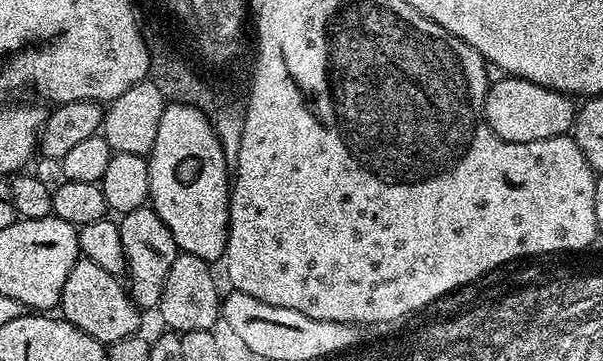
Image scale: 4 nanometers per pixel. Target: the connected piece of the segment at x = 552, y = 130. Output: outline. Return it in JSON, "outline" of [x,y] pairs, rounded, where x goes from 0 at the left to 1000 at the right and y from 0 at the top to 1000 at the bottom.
{"outline":[[[831,211],[819,224],[811,244],[811,260],[804,269],[804,330],[826,377],[842,393],[892,393],[919,382],[922,371],[944,371],[954,335],[954,283],[942,260],[930,260],[924,249],[909,249],[881,222]]]}

